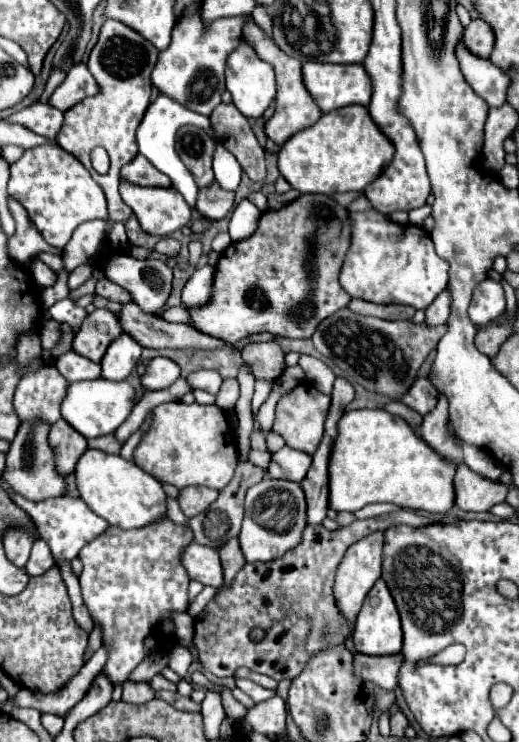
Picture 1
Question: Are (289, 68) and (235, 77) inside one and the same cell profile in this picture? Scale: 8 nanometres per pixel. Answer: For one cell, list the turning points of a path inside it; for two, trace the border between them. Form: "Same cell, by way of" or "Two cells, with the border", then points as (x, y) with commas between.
Two cells, with the border (243, 40), (247, 40), (262, 61), (273, 66), (277, 81), (276, 100)

